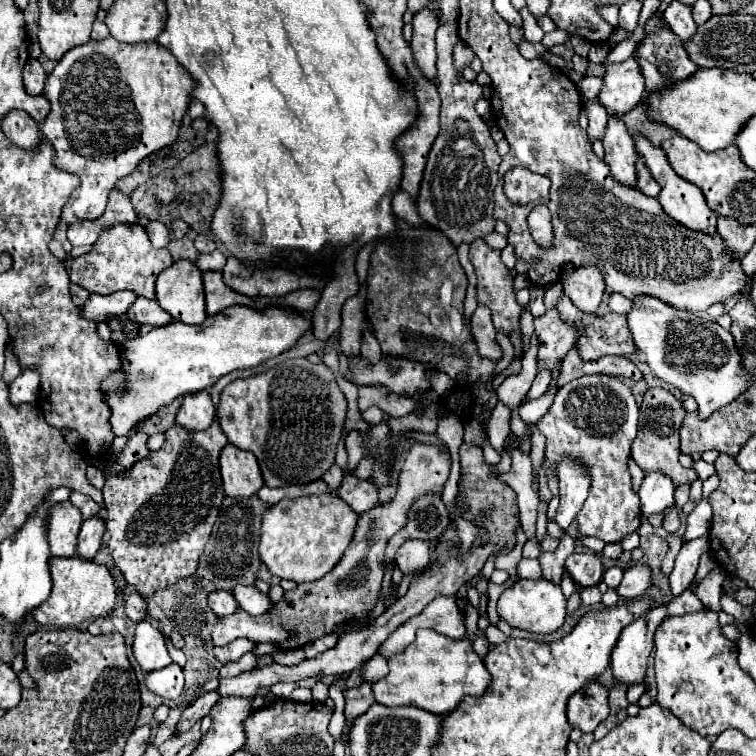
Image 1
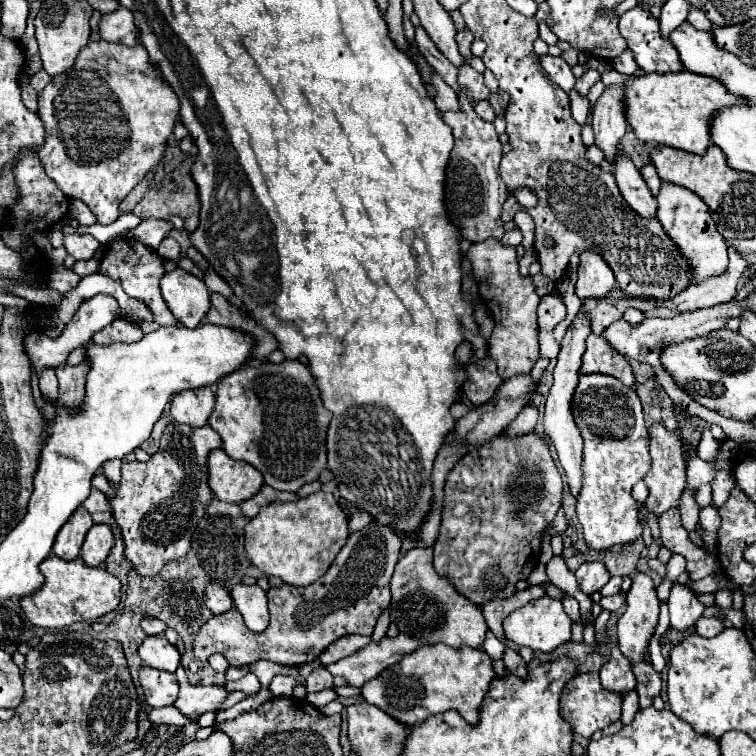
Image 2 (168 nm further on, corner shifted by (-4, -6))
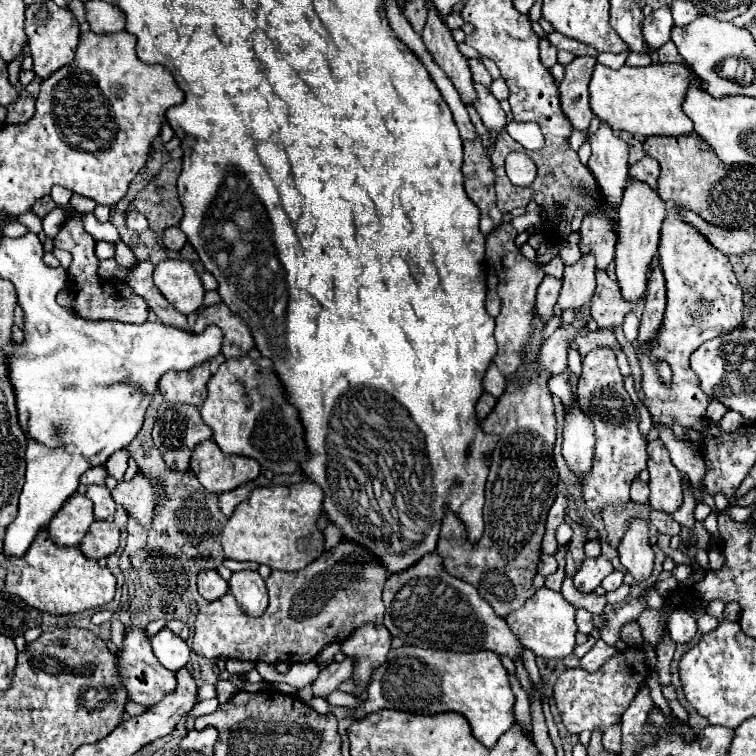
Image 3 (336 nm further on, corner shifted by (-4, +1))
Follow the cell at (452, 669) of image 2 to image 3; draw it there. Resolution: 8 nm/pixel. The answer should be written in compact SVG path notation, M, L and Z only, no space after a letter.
M402 646L402 648L392 648L388 652L388 660L372 672L372 678L368 682L368 698L366 704L360 708L362 716L370 712L380 712L386 708L396 708L396 710L406 710L406 712L416 712L416 714L438 714L438 712L460 712L466 716L466 720L472 726L474 736L488 748L496 744L496 740L510 730L514 722L514 694L508 684L508 672L500 662L500 656L490 650L480 650L480 652L448 652L448 650L434 650L434 648L416 648L416 646Z

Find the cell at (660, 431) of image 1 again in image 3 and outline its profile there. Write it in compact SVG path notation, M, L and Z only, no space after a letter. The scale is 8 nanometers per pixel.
M660 438L648 444L648 456L650 506L672 514L682 504L682 472L672 464L670 454Z

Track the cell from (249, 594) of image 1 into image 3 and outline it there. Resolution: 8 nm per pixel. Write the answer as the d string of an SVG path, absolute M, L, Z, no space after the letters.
M252 570L234 572L228 584L236 602L248 616L258 618L260 614L266 612L268 594L266 594L266 584L258 572Z

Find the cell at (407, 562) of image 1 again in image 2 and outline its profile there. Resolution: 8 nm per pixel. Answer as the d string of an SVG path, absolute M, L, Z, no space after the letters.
M414 547L404 557L400 557L396 571L390 579L390 593L390 621L398 625L400 633L414 635L426 645L446 643L450 647L482 647L488 631L482 609L468 601L464 595L456 593L452 583L434 571L432 549Z

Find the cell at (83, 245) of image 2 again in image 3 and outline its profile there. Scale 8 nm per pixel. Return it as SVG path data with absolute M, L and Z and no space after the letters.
M68 218L58 236L54 238L54 248L62 248L72 254L72 266L68 268L68 274L78 288L74 292L74 310L84 320L92 320L92 322L116 320L126 324L144 324L148 318L148 304L144 302L144 298L136 296L122 281L108 281L96 276L96 268L100 262L94 254L94 246L96 246L96 240L84 230L78 218Z

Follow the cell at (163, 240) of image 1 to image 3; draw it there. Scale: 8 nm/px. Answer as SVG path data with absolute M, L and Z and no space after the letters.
M172 226L168 230L164 230L164 246L168 250L182 250L182 246L186 244L186 236L178 226Z

